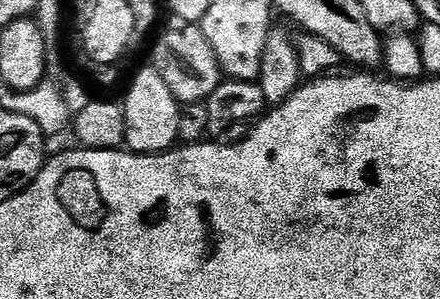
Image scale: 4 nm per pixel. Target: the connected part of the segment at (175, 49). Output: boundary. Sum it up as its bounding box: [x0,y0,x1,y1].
[151,24,223,104]

